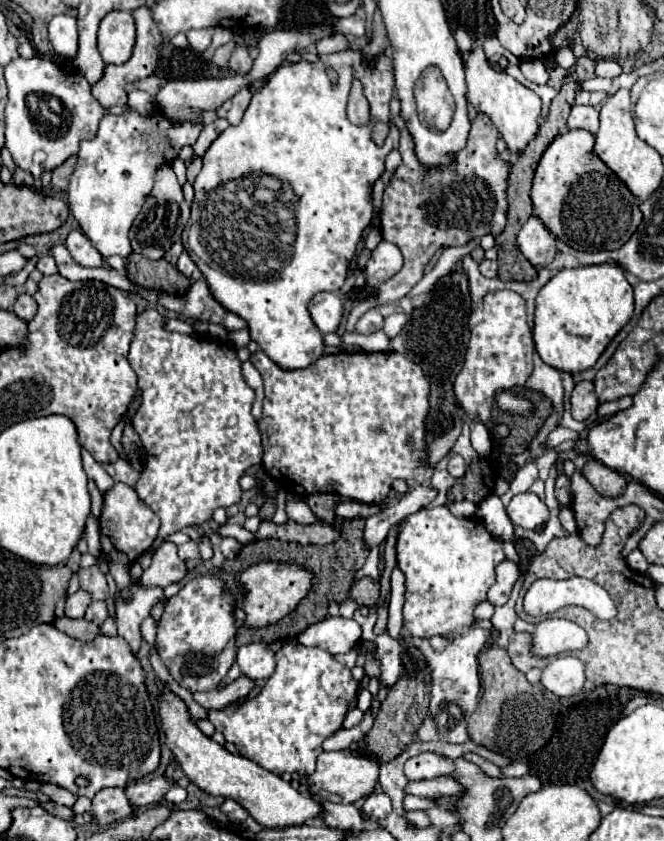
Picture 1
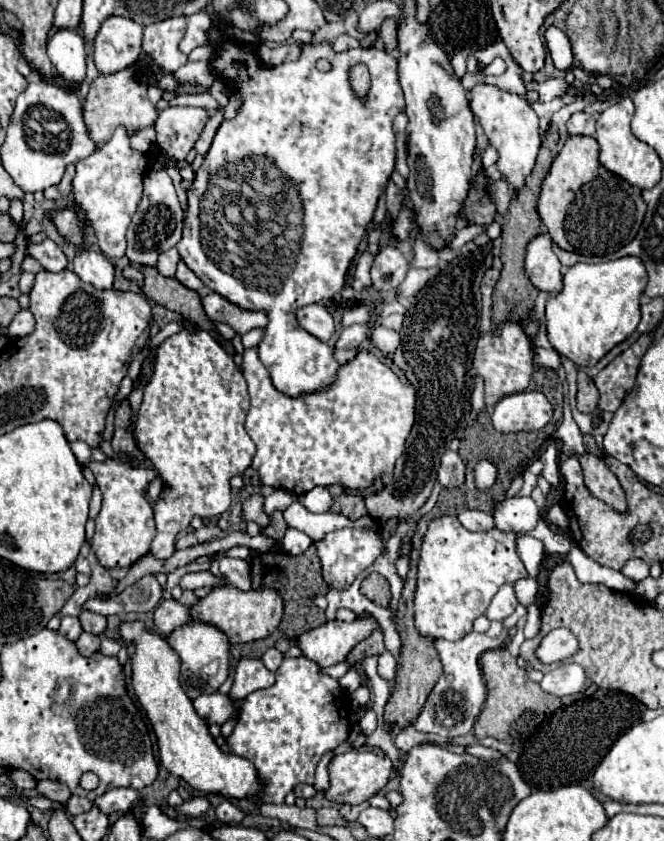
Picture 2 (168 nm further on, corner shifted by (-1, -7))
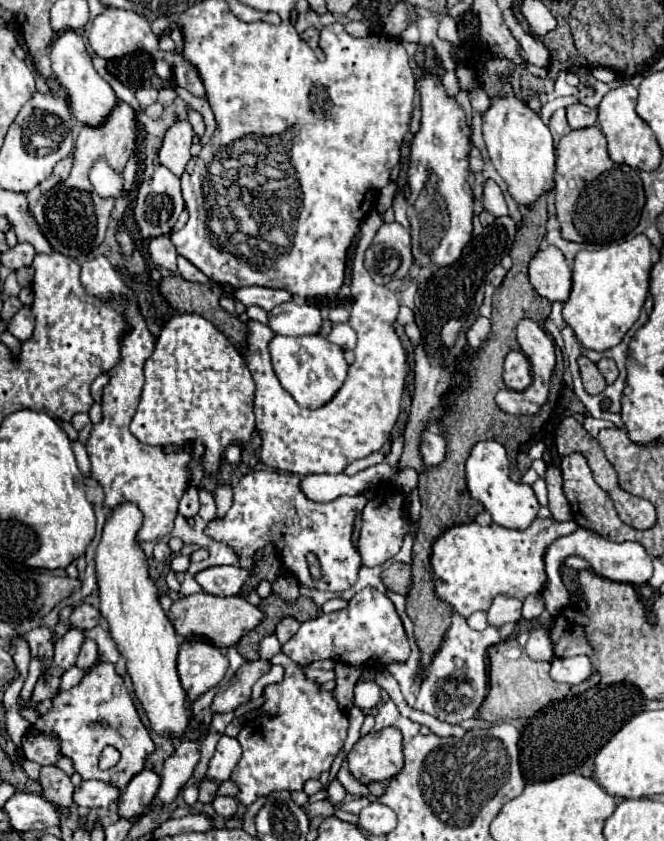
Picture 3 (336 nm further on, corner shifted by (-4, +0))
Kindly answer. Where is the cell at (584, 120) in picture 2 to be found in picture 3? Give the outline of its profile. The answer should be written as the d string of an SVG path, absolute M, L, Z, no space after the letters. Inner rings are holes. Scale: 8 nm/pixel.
M577 102L567 108L567 120L571 128L589 128L597 122L597 110L591 110L585 104Z

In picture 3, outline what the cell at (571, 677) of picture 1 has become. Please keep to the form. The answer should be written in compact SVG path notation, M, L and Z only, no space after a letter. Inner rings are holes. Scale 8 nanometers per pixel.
M573 656L573 658L555 658L551 662L551 678L563 684L581 684L591 676L591 660L587 656Z

